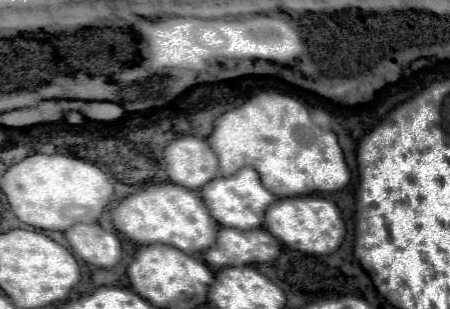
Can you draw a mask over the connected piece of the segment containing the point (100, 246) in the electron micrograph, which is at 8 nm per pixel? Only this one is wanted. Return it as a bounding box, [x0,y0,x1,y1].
[66,224,122,268]

